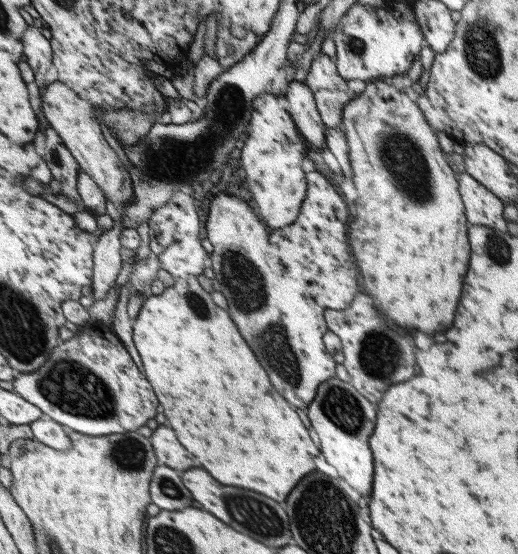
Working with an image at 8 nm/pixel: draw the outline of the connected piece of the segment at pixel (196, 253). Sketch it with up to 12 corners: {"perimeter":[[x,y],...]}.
{"perimeter":[[190,237],[159,261],[177,283],[203,275],[212,254]]}

